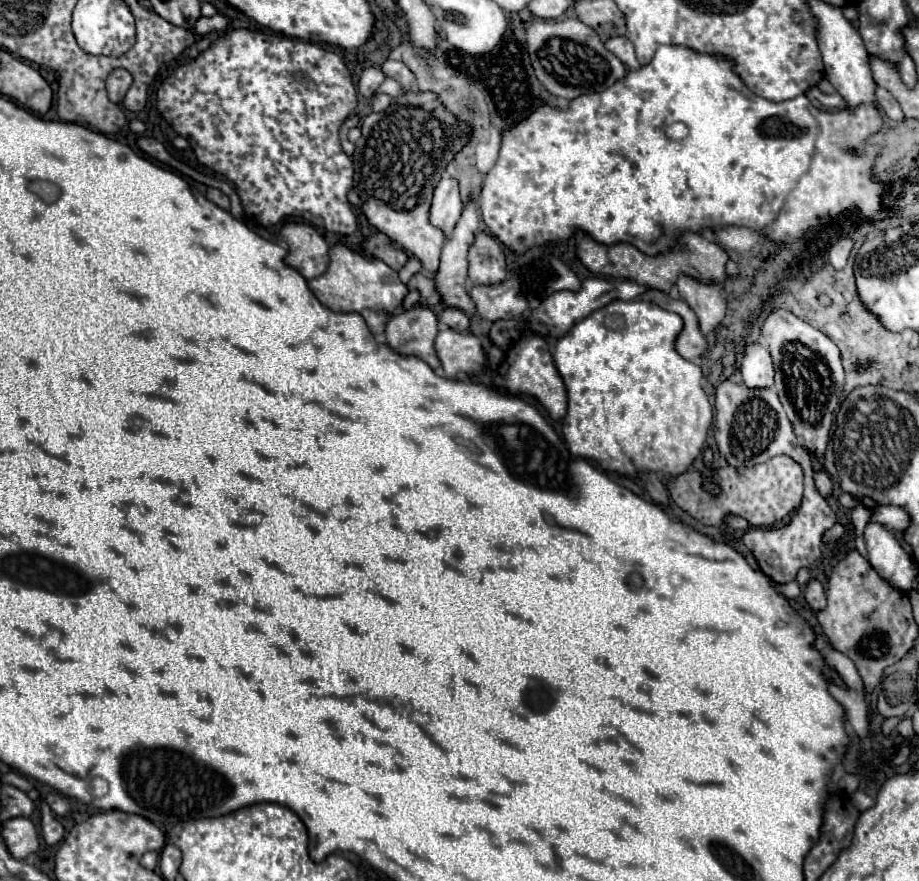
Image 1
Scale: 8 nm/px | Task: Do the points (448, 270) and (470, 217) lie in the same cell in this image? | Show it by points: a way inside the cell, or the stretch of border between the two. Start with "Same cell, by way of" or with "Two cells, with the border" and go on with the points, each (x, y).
Same cell, by way of (459, 243)

